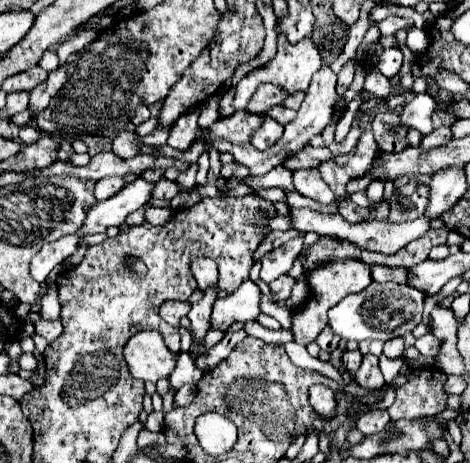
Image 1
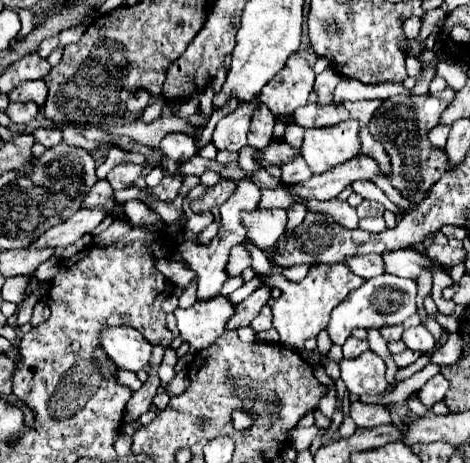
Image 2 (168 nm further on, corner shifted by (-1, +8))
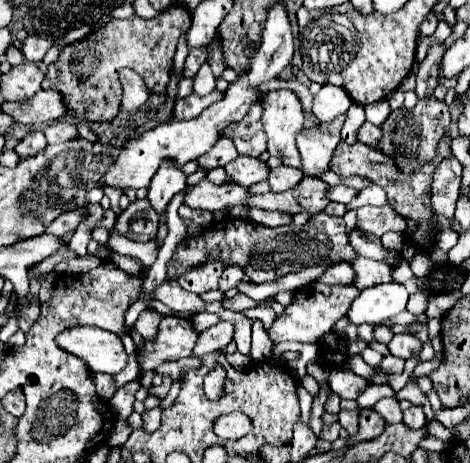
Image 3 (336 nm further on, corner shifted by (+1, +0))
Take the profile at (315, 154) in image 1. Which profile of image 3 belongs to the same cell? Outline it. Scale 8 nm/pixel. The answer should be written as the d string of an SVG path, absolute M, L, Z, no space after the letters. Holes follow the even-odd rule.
M240 156L226 166L226 174L230 174L232 180L244 188L250 188L256 182L266 180L268 172L270 172L270 166L266 162L250 156Z

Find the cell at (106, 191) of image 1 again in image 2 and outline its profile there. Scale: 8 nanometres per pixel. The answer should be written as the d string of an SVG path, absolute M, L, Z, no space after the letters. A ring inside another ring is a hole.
M98 180L92 190L86 194L86 198L82 200L80 208L102 208L106 212L110 212L114 218L124 218L124 214L116 214L116 204L112 198L112 186L108 184L108 180Z

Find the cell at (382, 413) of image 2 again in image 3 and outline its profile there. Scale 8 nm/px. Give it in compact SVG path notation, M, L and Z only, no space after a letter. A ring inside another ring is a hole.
M340 410L340 412L338 412L338 418L340 418L342 428L346 428L346 432L348 432L350 436L356 436L360 414L358 414L356 410Z

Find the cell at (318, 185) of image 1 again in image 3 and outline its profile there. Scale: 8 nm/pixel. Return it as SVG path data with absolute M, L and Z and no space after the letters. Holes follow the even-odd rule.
M284 164L284 166L278 166L276 170L270 172L268 184L270 184L272 192L284 192L284 190L294 188L302 178L304 178L304 174L300 170Z

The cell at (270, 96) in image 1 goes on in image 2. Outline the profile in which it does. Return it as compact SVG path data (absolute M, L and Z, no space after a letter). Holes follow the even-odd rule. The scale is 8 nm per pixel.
M254 98L250 104L238 106L234 112L224 116L216 130L214 130L214 146L216 150L228 150L228 152L240 152L246 148L246 132L250 126L250 112L260 104L258 98Z

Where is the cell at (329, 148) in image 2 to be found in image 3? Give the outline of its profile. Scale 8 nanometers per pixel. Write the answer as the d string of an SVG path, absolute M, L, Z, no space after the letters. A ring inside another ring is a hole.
M338 116L332 122L304 128L296 136L296 146L302 158L302 172L306 176L320 176L330 170L330 160L336 146L340 144L342 124L344 116Z

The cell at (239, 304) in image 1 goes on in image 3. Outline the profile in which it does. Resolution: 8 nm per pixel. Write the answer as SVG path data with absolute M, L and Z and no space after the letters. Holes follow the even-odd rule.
M164 316L154 342L144 342L140 350L140 364L166 362L178 358L190 358L200 332L194 330L190 318Z

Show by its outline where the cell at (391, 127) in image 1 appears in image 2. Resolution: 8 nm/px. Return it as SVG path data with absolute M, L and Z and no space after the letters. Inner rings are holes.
M446 88L436 94L402 94L392 96L380 104L376 114L372 116L368 128L370 134L380 140L384 150L388 152L392 160L392 186L400 192L426 192L430 190L440 176L446 172L446 152L442 148L436 148L428 140L428 132L440 124L440 114L446 110L446 106L454 100L454 90Z

